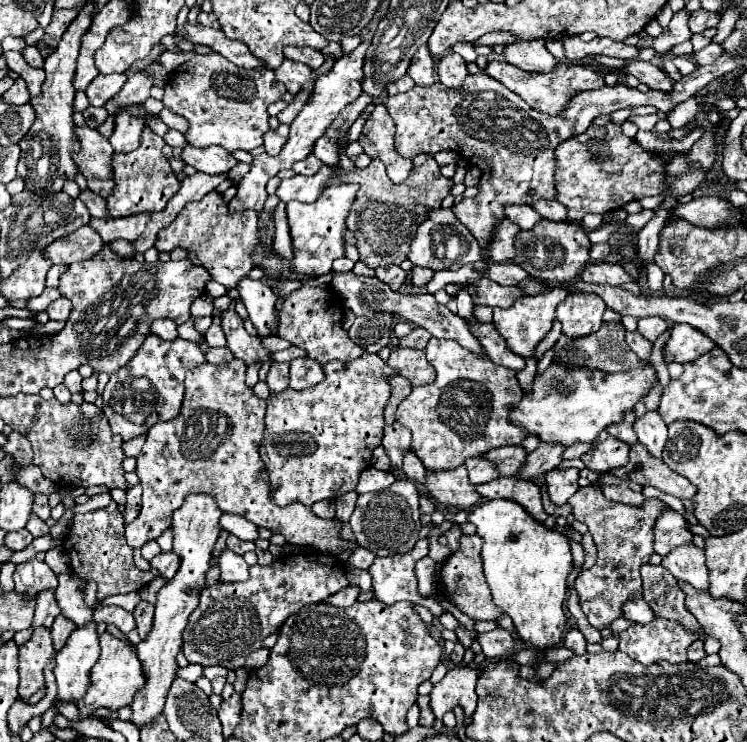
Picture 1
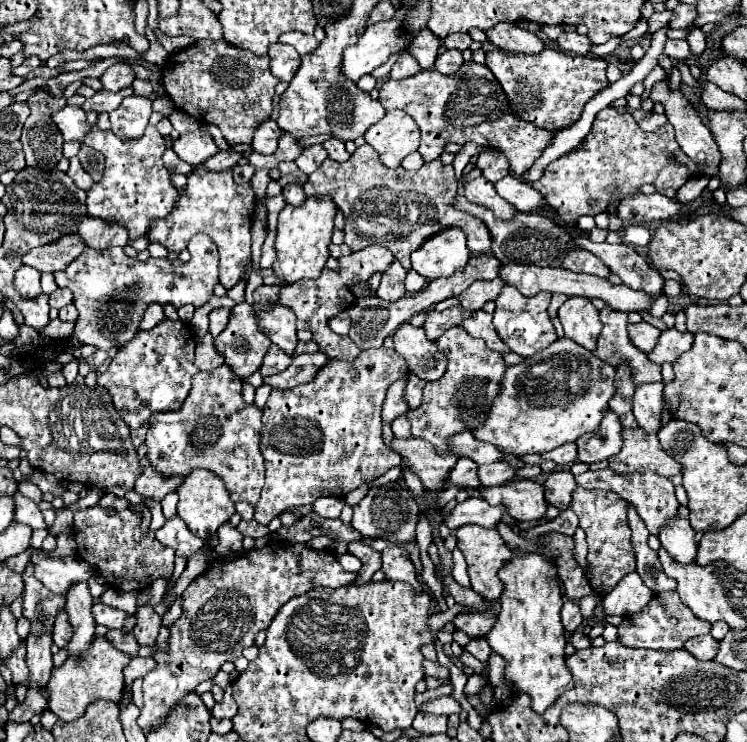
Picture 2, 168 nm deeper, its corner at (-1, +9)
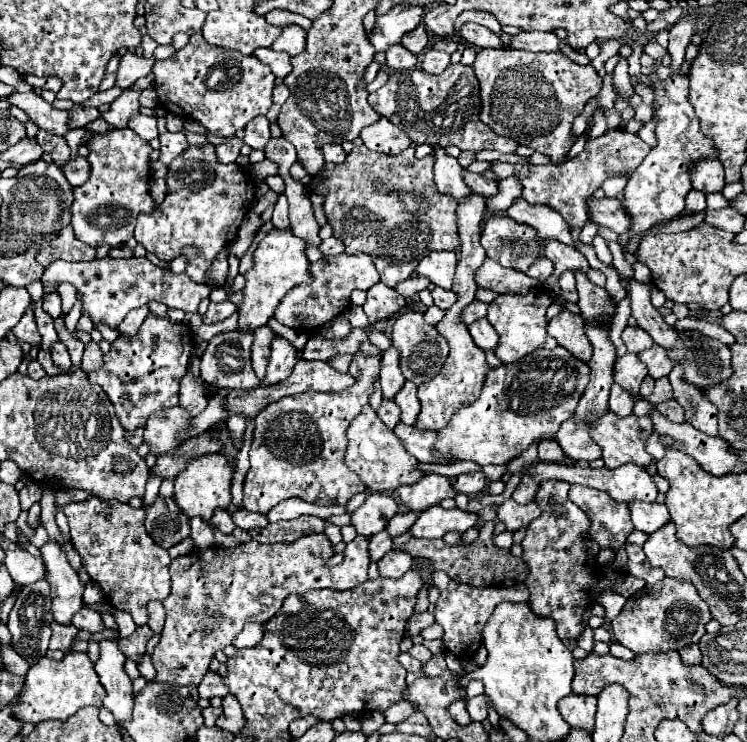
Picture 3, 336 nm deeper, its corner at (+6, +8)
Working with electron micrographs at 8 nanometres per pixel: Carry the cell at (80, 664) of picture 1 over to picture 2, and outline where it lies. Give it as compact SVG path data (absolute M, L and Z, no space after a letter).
M78 582L66 594L66 612L68 612L70 624L74 628L74 636L66 646L68 656L78 656L78 654L88 652L92 648L94 630L96 630L96 622L90 612L92 604L94 602L92 602L92 596L88 592L86 582Z

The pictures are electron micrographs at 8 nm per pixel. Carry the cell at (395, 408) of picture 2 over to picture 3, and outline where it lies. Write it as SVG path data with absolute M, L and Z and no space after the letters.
M389 347L383 353L379 379L381 379L381 387L383 387L383 397L385 399L393 399L397 395L397 391L403 387L405 377L403 377L403 373L399 369L399 351L395 347Z

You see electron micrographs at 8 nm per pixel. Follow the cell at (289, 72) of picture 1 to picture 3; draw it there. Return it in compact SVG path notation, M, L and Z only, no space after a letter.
M263 47L263 49L257 49L253 55L255 55L261 63L269 65L275 77L281 77L281 79L283 79L283 77L289 75L289 71L291 71L289 55L285 55L285 53L279 53L279 51L273 51L273 49L269 49L269 47Z

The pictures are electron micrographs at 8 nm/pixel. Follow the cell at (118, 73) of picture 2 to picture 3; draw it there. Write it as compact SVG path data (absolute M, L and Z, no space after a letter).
M125 53L121 63L119 63L119 69L117 69L117 81L115 85L121 87L121 89L127 89L131 87L137 79L141 77L147 77L153 69L153 63L155 63L155 57L143 57L143 55L137 55L137 53Z

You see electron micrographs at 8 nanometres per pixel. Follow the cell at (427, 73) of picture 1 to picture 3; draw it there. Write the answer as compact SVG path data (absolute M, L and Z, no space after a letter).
M419 25L417 29L409 31L409 35L403 35L401 45L403 45L405 49L409 49L411 53L421 55L421 53L427 49L427 45L429 45L429 35L427 35L427 29L425 29L423 25Z

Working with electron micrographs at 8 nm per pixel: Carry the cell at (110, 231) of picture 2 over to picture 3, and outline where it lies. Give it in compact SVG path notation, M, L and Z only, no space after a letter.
M67 225L63 227L55 239L51 241L43 241L39 251L37 251L37 263L41 263L41 267L49 267L55 259L63 259L63 261L91 261L95 257L95 249L93 247L85 247L85 243L81 243L75 235L73 235L73 227Z

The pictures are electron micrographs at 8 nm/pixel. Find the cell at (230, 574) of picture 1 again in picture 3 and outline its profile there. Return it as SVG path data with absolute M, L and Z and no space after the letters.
M215 509L211 521L217 525L217 529L219 529L221 533L231 533L231 531L235 529L235 523L233 523L229 511L225 511L225 509Z

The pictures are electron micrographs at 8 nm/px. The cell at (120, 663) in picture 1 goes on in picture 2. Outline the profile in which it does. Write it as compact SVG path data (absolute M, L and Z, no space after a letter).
M96 636L92 650L80 658L80 662L72 662L68 658L58 670L52 672L50 682L48 682L48 708L64 722L72 722L74 718L80 718L86 710L88 704L96 700L112 700L120 702L122 700L122 690L124 690L124 678L122 670L130 664L132 656L124 654L122 650L114 648L114 644L106 636Z

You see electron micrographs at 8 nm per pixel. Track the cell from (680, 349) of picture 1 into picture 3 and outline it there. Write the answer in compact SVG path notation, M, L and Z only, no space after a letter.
M653 345L651 349L639 353L639 359L647 365L649 375L651 375L653 379L665 377L665 375L669 375L671 369L673 369L673 365L669 363L669 357L667 357L665 351L661 351L661 347L657 347L657 345Z

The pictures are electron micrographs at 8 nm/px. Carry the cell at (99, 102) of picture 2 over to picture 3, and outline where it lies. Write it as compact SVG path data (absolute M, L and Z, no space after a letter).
M75 105L75 107L69 111L69 129L79 129L79 127L83 127L83 125L99 119L99 111L103 113L107 107L109 107L109 105L103 105L101 109L99 109L99 107L97 107L97 109L93 109L93 107L89 109L89 107Z

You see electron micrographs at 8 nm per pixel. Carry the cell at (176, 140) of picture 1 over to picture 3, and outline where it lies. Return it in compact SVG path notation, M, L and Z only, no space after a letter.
M135 115L129 119L129 129L133 129L141 139L151 141L159 135L157 131L157 119L155 117L145 117L145 115Z

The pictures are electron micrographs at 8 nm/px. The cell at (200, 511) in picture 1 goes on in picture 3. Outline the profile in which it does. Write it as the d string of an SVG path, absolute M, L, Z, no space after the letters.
M211 453L193 457L187 461L187 467L175 477L175 499L181 511L185 511L187 517L201 517L211 519L213 511L217 507L227 509L231 503L231 477L233 477L233 463L229 463L227 455L223 453Z

